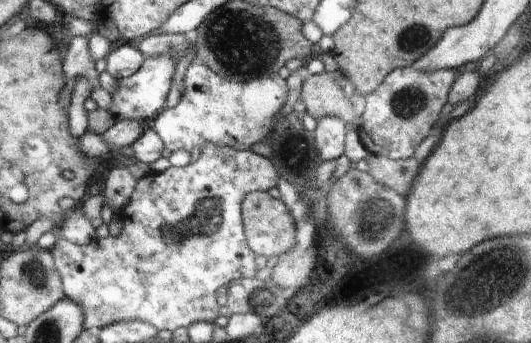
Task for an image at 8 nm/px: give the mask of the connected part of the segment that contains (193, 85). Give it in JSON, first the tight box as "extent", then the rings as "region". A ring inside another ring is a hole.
{"extent":[149,63,288,153],"region":[[[192,63],[185,71],[183,83],[183,93],[177,106],[165,108],[149,124],[159,135],[164,148],[171,152],[177,149],[191,153],[203,151],[207,143],[215,147],[250,150],[257,141],[271,135],[277,121],[275,115],[288,99],[287,83],[278,74],[235,85],[235,81],[221,79],[204,64]]]}

